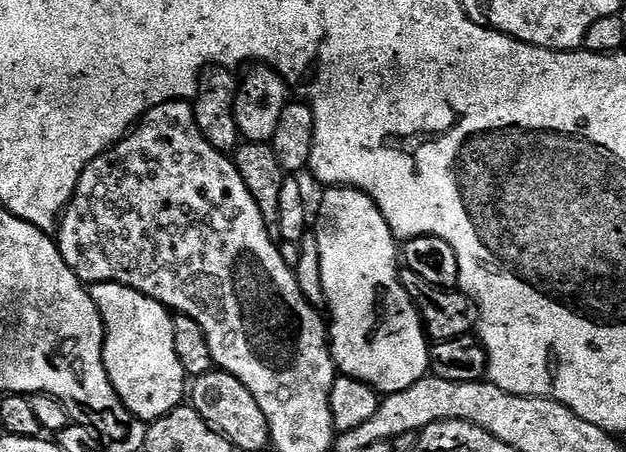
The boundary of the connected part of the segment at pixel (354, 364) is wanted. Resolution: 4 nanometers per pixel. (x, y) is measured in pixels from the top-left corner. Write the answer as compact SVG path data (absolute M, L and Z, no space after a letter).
M329 186L324 189L325 197L321 200L321 205L315 208L315 235L319 246L319 258L321 259L321 269L323 270L323 290L325 291L325 304L330 308L329 316L327 312L327 331L329 334L329 350L333 354L333 363L340 375L350 376L359 382L367 382L378 393L388 394L407 390L415 382L419 382L429 372L429 350L430 341L427 339L420 312L417 311L413 299L409 296L409 291L405 289L402 273L397 273L399 268L399 241L393 235L391 226L387 226L387 218L379 210L379 206L367 194L363 194L358 188L346 188L344 186Z

